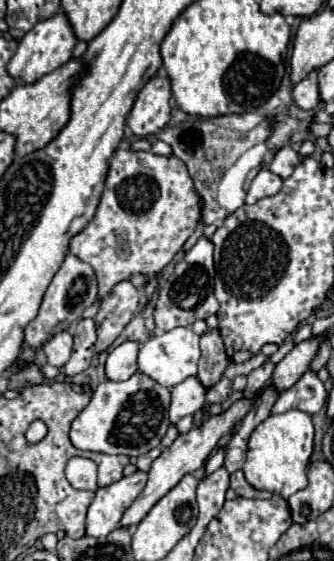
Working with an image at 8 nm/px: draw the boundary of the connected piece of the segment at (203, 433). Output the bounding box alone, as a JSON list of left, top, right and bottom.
[119,399,253,527]

